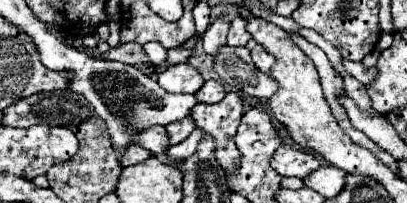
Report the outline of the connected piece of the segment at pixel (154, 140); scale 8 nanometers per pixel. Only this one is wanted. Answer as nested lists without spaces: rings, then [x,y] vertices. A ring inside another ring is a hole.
[[[154,126],[154,128],[148,128],[146,132],[138,132],[138,136],[134,136],[134,144],[146,148],[150,154],[162,154],[168,150],[166,128]]]

